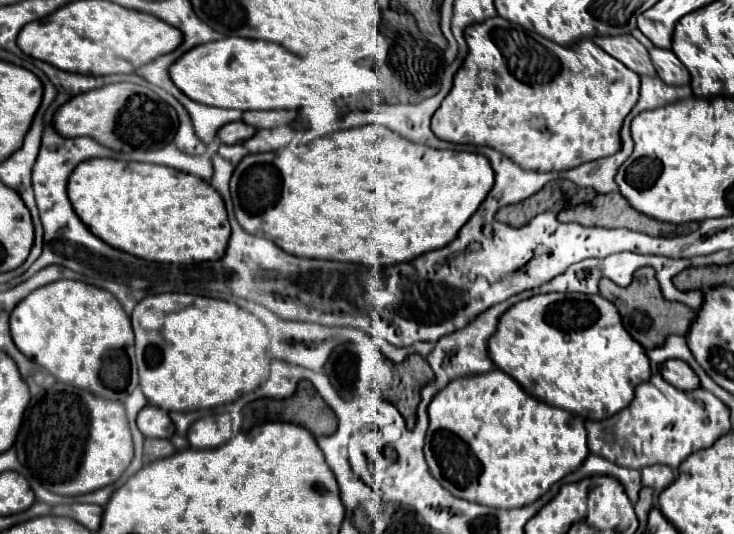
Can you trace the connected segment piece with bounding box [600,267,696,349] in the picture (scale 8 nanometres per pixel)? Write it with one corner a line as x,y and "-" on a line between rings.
644,269
644,277
636,279
628,289
624,287
618,287
616,283
612,283
610,279
602,279
600,281
600,295
608,301
612,301
620,315
622,315
622,321
624,321
624,327
630,335
634,335
636,341
640,341
646,349
654,349
654,347
660,347
668,335
688,335
688,329
696,317
694,309
682,305
682,303
672,303
672,301
666,301
662,297
662,291
660,291
660,283
658,279
654,277
654,271
652,269

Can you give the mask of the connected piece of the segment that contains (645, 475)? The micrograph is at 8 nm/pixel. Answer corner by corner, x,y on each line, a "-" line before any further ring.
654,465
654,469
642,469
642,483
652,489
666,489
674,481
674,471
666,469
666,465

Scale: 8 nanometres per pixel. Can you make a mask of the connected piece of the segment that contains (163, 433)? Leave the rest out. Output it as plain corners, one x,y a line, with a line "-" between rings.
146,405
138,413
138,429
144,433
144,437
158,437
158,439
170,439
176,431
168,411
162,411
154,405

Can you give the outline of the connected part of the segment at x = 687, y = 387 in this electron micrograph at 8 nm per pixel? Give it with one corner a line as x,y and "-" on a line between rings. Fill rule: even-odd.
670,359
662,365
662,377
672,383
674,387
682,389
682,391
694,391
700,387
700,379
698,375
694,373
694,369
680,361
680,359

